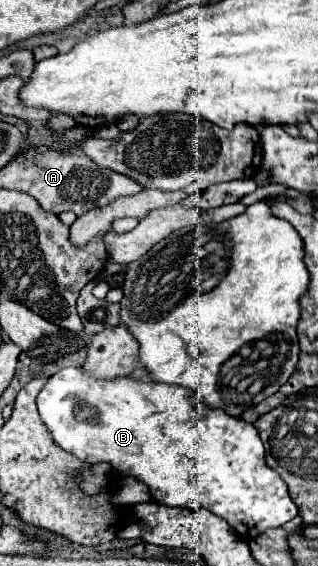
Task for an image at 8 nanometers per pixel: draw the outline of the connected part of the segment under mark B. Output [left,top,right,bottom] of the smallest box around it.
[38,368,298,540]

